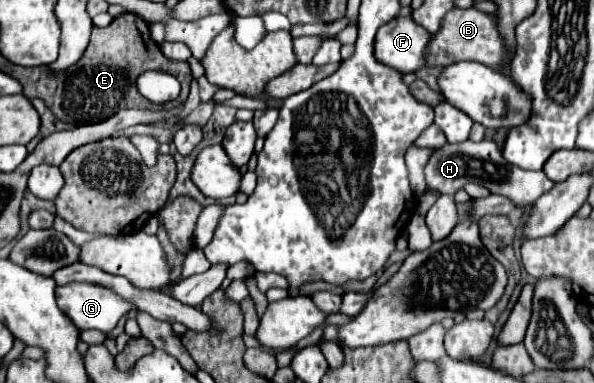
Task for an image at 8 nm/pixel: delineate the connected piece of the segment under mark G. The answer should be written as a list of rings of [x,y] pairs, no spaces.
[[[77,284],[57,286],[57,304],[79,330],[99,330],[105,336],[117,326],[123,314],[127,314],[133,306],[127,306],[117,294],[111,290],[103,290],[101,286]]]

